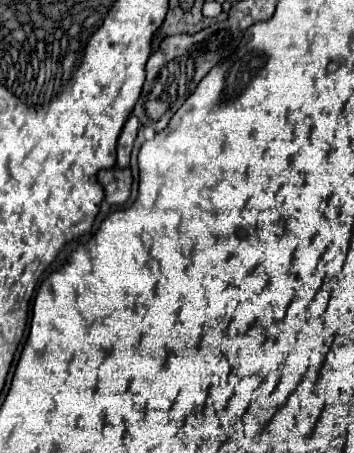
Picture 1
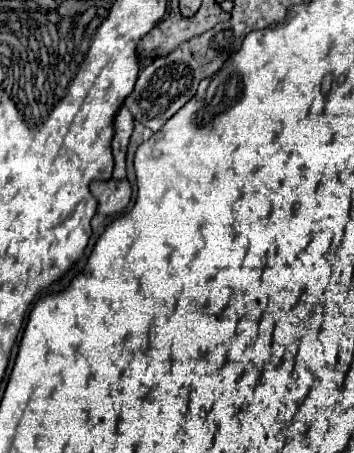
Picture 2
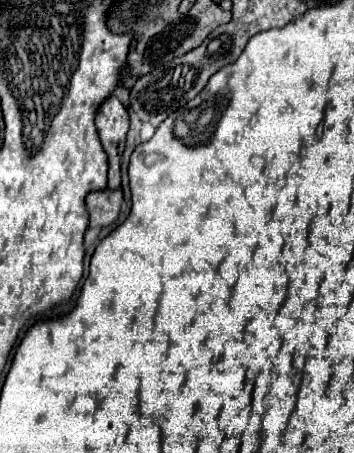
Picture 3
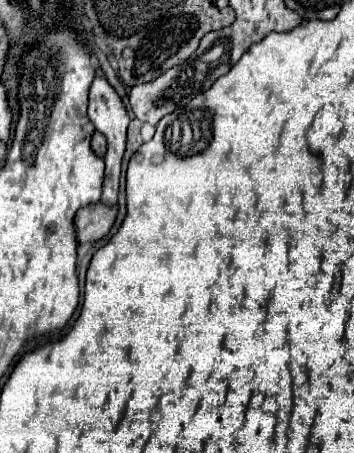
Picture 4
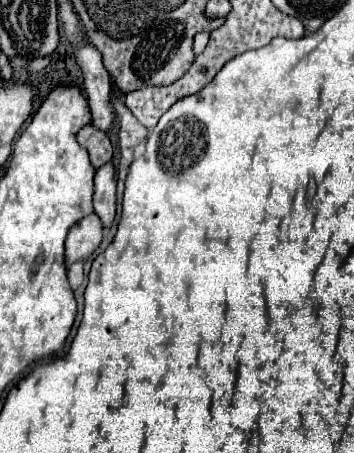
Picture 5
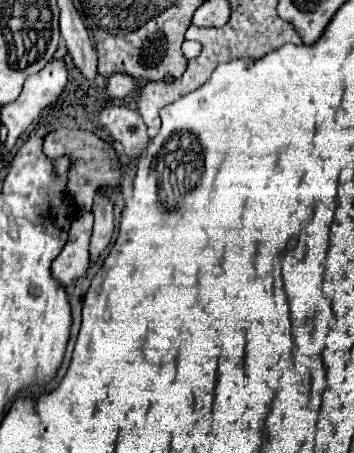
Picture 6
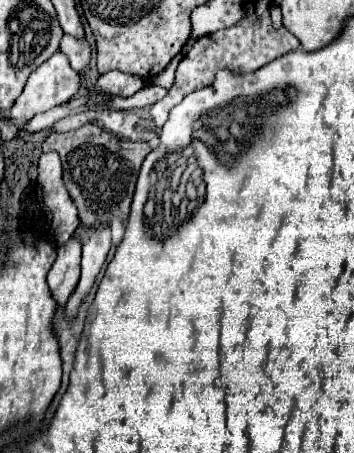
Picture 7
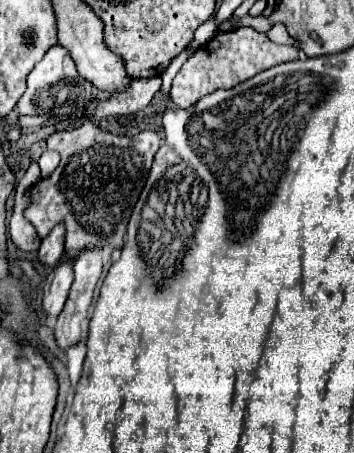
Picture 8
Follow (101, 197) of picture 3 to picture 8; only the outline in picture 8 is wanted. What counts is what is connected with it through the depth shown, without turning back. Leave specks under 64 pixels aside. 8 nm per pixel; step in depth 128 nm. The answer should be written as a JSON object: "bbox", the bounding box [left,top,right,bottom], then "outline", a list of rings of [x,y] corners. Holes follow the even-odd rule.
{"bbox":[42,262,74,316],"outline":[[[60,262],[44,280],[44,296],[42,296],[42,312],[46,316],[58,316],[68,298],[68,290],[72,286],[74,274],[70,262]]]}

